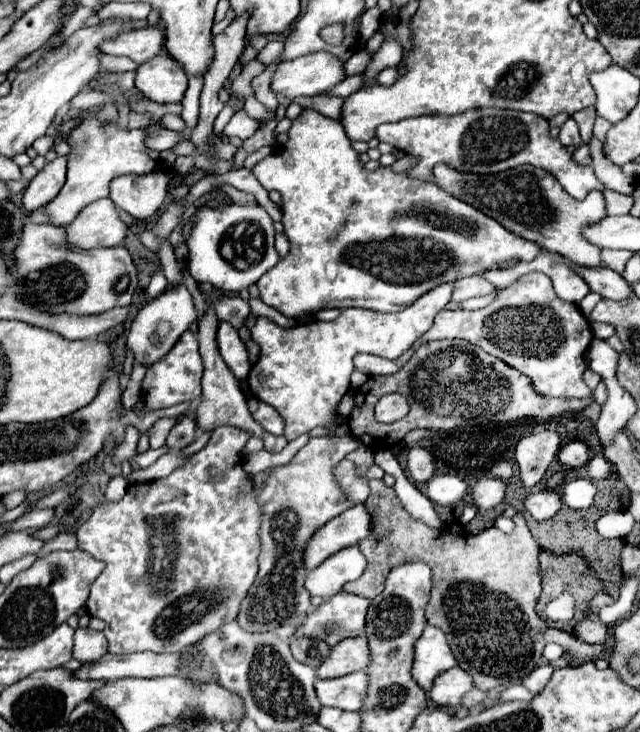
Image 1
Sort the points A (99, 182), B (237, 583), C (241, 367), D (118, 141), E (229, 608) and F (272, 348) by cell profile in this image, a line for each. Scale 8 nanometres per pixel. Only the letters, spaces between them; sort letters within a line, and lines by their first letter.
A D
B E
C
F

